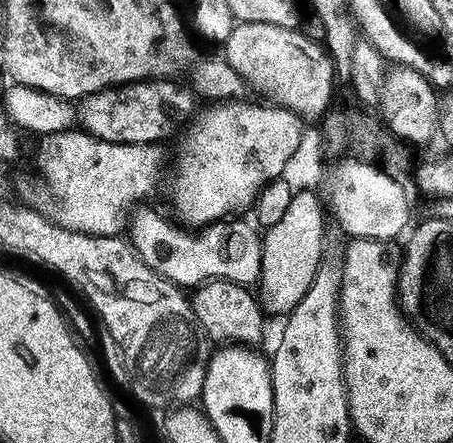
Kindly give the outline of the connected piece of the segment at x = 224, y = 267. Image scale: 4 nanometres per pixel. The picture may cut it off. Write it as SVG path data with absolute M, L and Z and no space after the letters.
M136 208L131 211L126 237L150 269L181 288L195 288L203 282L230 280L253 285L261 272L261 244L259 231L240 218L212 222L195 232L175 221L163 218L154 210Z

